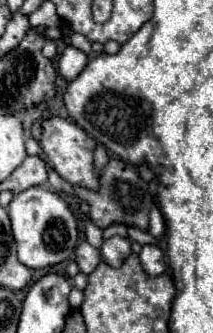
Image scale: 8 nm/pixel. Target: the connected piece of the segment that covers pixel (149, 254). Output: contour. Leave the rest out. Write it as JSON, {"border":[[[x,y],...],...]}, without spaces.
{"border":[[[143,246],[139,258],[141,258],[141,266],[149,276],[159,276],[165,272],[165,258],[159,246]]]}

